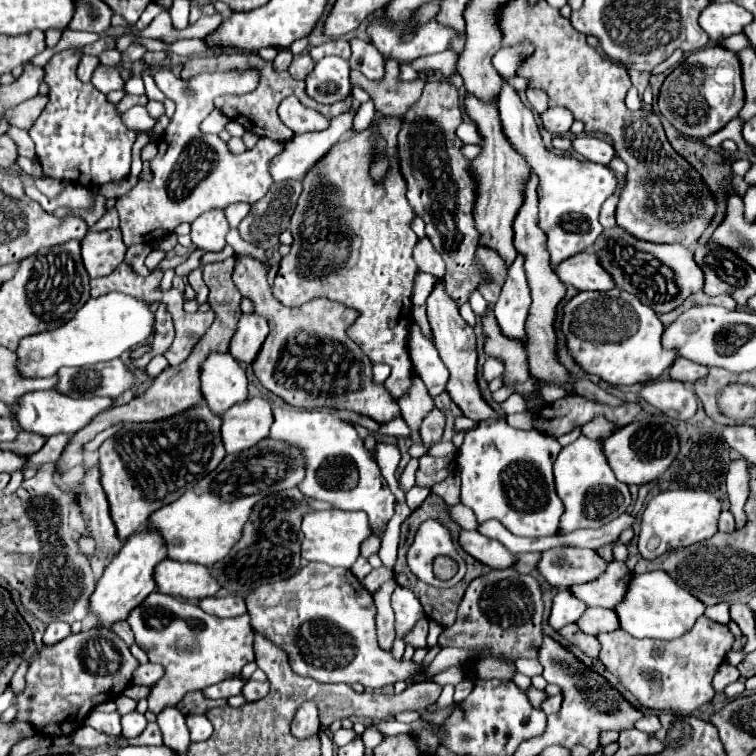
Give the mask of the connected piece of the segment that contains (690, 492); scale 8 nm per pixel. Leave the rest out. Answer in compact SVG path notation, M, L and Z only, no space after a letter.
M700 487L677 488L656 494L644 514L638 534L638 550L642 558L658 558L666 550L682 548L688 544L696 544L708 540L712 534L718 532L718 516L722 512L720 500L711 491Z

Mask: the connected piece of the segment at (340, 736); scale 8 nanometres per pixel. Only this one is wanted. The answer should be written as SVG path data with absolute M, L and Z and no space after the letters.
M340 728L333 733L332 740L337 747L342 747L350 743L356 736L357 734L354 732L354 730Z

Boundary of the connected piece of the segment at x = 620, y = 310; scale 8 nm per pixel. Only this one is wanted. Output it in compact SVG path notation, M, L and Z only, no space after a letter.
M620 288L608 292L580 292L566 306L562 332L568 340L572 358L590 374L600 376L612 386L646 384L662 376L678 358L678 350L662 346L664 324L658 314L630 292Z

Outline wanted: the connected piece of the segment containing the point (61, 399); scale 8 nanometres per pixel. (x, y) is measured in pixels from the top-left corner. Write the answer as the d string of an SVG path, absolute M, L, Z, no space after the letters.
M46 390L46 392L30 392L28 396L22 396L14 406L14 416L16 422L20 424L20 428L28 430L28 432L36 432L40 436L50 437L52 434L76 434L78 430L82 430L86 424L90 424L90 420L108 410L112 406L112 398L70 398L66 394L60 394L56 390Z

